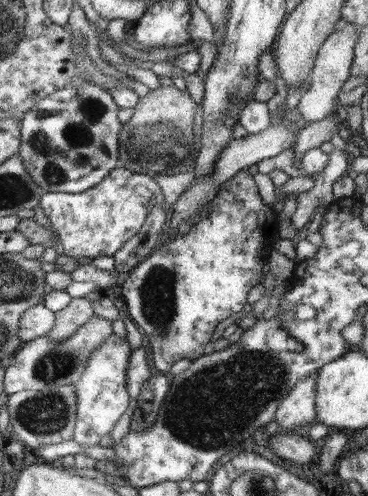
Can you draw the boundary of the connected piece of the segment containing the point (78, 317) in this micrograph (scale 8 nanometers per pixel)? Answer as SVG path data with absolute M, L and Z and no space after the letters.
M93 294L88 297L73 299L62 311L55 312L54 328L47 334L52 338L52 342L68 340L70 336L76 334L76 330L80 326L84 326L94 316L92 301L95 297L96 294Z

